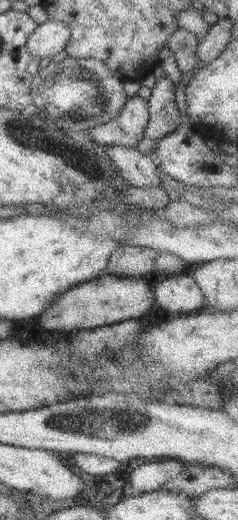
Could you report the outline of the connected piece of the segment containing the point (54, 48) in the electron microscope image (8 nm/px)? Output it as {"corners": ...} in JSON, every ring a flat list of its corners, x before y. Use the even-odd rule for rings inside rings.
{"corners":[[46,20,38,24,36,29,26,38,25,48,34,58,50,59,65,48,69,38,67,25]]}

